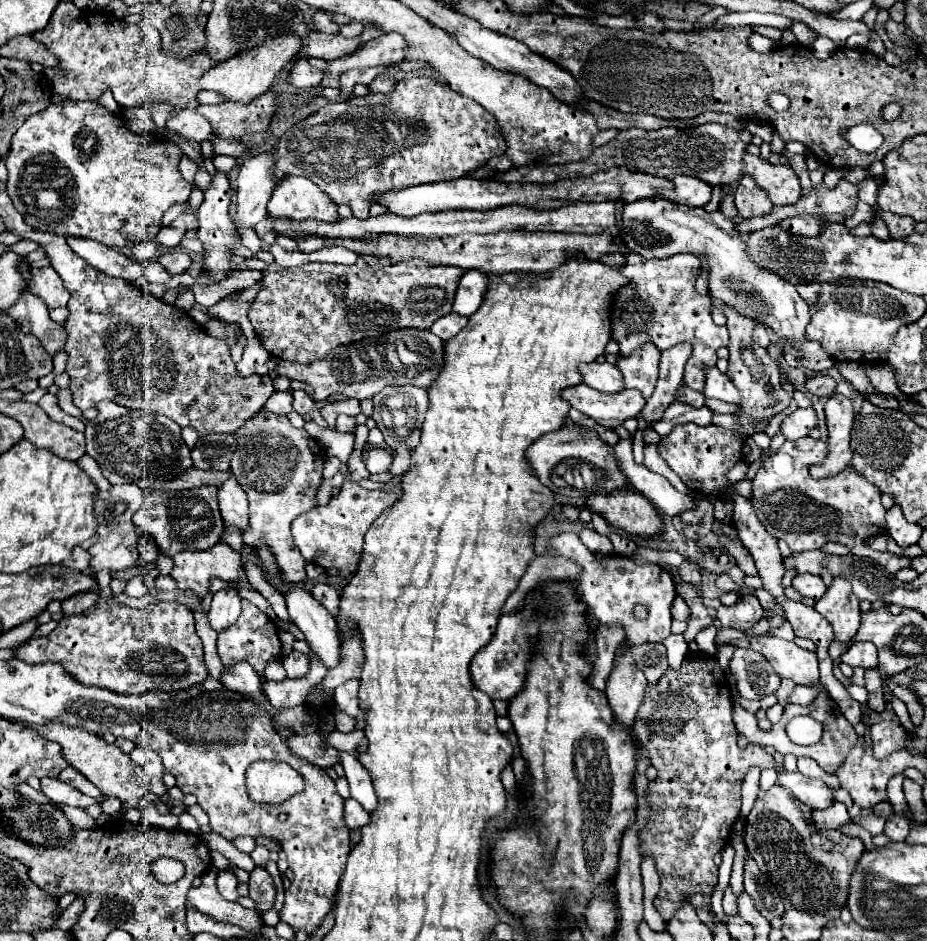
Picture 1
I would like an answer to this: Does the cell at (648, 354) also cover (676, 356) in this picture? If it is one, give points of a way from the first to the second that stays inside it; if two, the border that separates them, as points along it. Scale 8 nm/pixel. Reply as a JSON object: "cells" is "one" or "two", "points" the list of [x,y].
{"cells":"two","points":[[646,400],[653,394],[653,391],[655,390],[655,385],[657,384],[657,381],[659,381],[659,361],[661,360],[662,352]]}

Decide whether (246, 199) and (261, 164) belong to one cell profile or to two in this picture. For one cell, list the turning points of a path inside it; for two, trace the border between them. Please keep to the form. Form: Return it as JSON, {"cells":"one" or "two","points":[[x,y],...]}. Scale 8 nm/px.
{"cells":"one","points":[[257,183]]}

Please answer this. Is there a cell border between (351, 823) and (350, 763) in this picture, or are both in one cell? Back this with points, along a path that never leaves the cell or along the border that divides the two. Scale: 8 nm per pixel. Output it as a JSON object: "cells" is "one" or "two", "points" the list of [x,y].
{"cells":"two","points":[[350,797],[355,799],[355,801],[358,801],[361,804],[361,807],[365,809],[367,813],[370,814]]}

